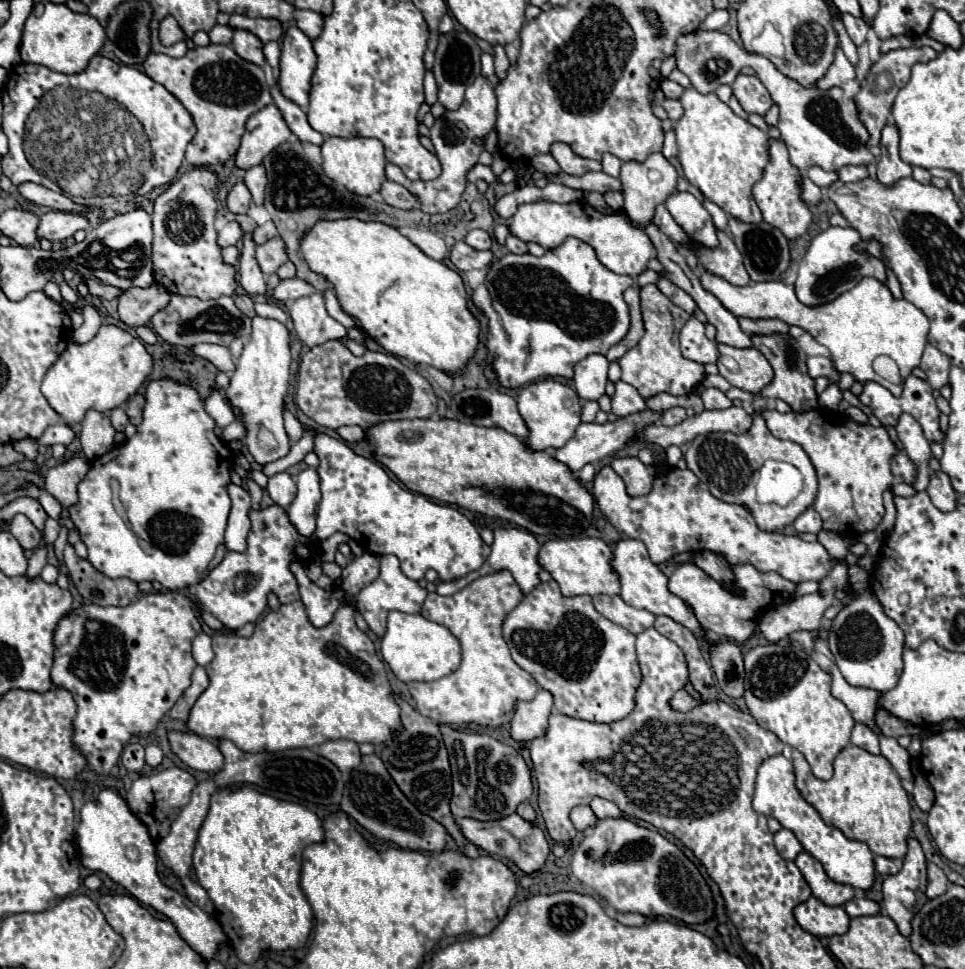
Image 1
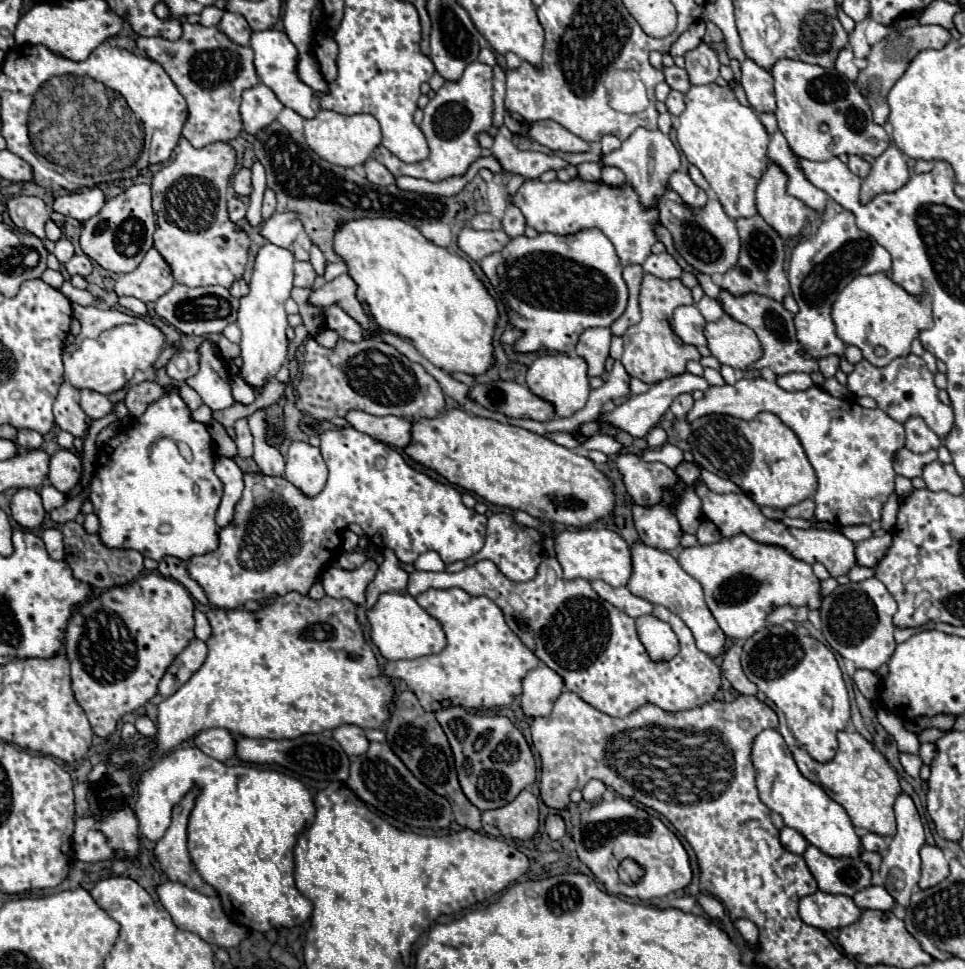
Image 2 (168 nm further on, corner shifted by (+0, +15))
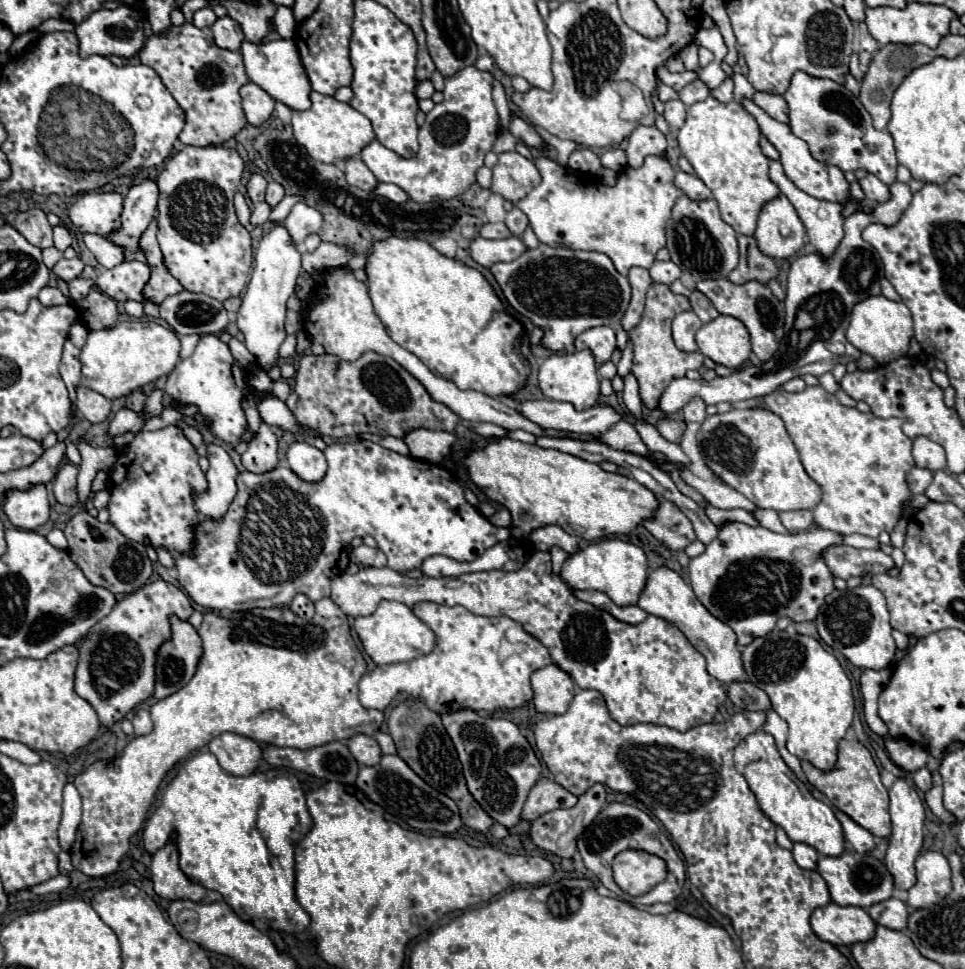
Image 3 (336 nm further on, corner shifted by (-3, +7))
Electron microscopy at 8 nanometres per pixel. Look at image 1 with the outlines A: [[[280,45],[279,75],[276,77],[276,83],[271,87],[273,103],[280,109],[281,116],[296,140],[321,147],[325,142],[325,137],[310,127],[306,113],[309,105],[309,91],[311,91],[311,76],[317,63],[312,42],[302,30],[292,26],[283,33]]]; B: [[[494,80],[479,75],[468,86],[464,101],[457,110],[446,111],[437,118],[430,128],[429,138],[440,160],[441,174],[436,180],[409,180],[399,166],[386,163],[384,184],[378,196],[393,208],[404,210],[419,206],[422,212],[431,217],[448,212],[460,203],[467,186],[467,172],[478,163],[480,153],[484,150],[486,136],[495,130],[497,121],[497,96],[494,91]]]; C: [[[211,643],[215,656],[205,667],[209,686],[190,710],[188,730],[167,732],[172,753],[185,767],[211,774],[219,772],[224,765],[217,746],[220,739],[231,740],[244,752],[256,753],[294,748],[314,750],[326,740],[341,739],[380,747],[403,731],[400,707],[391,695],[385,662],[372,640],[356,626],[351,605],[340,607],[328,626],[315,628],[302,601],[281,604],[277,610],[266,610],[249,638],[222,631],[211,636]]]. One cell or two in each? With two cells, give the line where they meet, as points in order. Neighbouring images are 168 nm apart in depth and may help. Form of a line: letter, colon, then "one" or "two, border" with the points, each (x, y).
A: two, border (276, 82), (279, 91), (305, 112)
B: two, border (387, 179), (403, 185), (415, 197), (418, 205)
C: two, border (187, 730), (202, 736), (217, 742)

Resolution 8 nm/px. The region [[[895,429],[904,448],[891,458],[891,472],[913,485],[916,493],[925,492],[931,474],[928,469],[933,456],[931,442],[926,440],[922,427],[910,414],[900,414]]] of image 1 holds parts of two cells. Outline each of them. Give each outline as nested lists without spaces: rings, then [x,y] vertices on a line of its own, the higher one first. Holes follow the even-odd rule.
[[[900,414],[897,424],[895,425],[899,440],[903,445],[903,452],[914,464],[917,472],[915,482],[912,484],[916,493],[925,492],[930,480],[929,460],[932,452],[930,444],[924,437],[922,427],[912,415]]]
[[[897,451],[897,454],[891,458],[891,472],[893,475],[903,477],[905,483],[913,484],[917,477],[917,472],[914,464],[905,455],[903,451]]]

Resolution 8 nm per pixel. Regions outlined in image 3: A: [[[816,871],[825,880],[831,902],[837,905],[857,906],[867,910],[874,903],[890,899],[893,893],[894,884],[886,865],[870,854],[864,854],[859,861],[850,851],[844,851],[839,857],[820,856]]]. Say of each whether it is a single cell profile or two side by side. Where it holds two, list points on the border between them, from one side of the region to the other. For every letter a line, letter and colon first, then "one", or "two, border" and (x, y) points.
A: one

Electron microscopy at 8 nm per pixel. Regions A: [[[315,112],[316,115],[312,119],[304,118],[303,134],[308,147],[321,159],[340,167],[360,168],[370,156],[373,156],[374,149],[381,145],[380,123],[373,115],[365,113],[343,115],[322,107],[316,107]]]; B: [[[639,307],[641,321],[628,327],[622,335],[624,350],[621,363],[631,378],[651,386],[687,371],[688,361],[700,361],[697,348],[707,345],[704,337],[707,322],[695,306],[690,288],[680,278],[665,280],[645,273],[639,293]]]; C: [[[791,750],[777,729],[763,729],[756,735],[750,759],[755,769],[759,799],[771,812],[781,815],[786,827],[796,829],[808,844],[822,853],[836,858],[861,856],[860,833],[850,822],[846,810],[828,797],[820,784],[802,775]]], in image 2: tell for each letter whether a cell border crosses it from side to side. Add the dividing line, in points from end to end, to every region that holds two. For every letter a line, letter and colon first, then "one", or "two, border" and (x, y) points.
A: one
B: two, border (694, 305), (678, 306), (673, 311), (670, 326), (673, 332), (684, 342), (696, 348)
C: one

